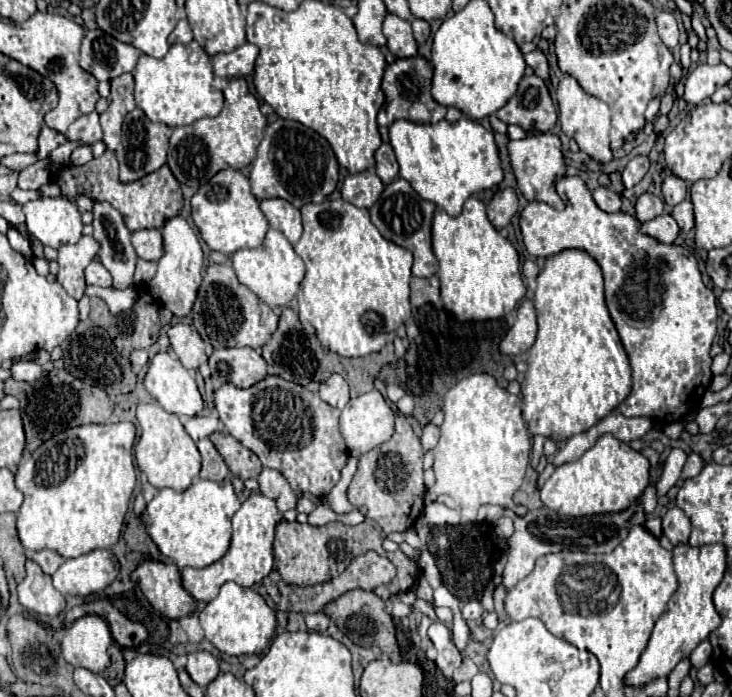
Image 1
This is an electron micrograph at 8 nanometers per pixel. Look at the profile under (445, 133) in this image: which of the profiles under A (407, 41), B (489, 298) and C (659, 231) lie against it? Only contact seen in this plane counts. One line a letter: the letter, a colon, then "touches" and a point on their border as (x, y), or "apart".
A: apart
B: touches (461, 208)
C: apart

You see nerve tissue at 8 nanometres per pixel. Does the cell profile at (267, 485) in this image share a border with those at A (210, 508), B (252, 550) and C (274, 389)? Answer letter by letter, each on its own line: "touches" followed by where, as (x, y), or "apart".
A: apart
B: touches (271, 498)
C: touches (284, 478)

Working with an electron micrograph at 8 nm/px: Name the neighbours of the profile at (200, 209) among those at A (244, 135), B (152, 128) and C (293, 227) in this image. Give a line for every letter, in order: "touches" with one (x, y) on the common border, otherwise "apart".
A: touches (218, 172)
B: apart
C: touches (264, 214)

